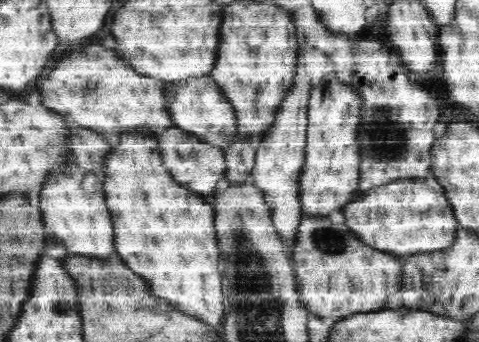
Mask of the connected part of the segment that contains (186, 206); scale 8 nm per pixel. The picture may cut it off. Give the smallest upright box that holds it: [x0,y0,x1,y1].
[104,135,226,325]

